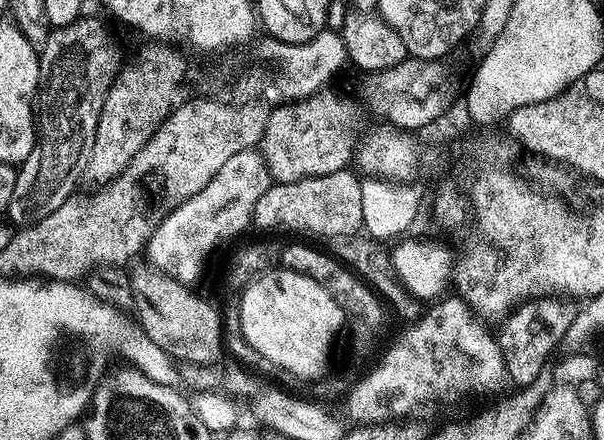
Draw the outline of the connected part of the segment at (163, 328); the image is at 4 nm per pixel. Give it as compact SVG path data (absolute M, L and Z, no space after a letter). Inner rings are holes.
M143 265L130 274L130 285L134 310L146 335L176 362L217 365L220 353L226 350L226 330L224 334L219 312L206 299L199 298L191 285L166 276L151 265Z

